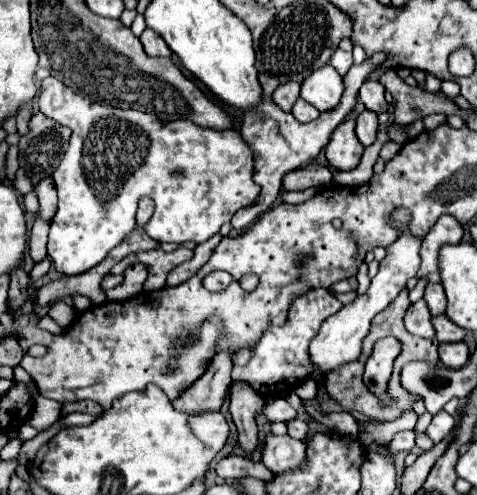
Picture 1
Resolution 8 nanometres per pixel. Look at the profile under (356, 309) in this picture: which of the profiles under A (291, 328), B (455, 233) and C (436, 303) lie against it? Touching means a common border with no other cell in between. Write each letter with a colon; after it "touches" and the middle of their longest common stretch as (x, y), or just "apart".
A: touches (315, 335)
B: touches (420, 257)
C: apart

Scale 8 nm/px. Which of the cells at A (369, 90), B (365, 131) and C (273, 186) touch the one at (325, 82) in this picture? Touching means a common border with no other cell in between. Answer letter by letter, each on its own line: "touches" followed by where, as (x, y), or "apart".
A: apart
B: apart
C: touches (340, 98)

